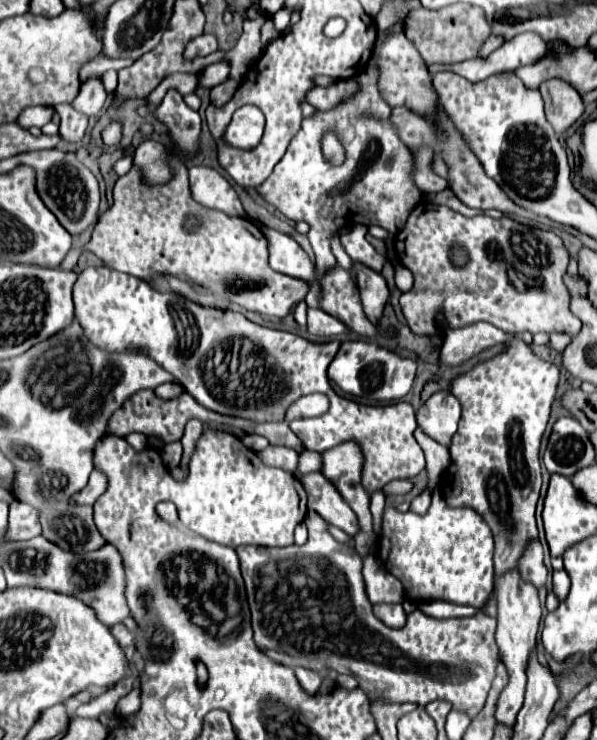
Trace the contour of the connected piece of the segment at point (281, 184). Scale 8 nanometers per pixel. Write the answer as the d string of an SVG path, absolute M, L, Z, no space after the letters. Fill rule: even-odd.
M373 58L369 60L363 74L359 74L359 92L333 108L331 112L317 112L313 118L305 118L301 130L291 140L283 160L275 166L273 174L261 184L259 194L281 210L289 220L309 222L309 242L315 252L317 274L309 282L305 304L309 308L319 308L321 284L319 280L337 266L335 256L329 248L329 238L345 226L355 224L377 224L391 234L405 228L409 214L421 202L421 190L413 180L415 156L401 144L397 128L389 122L391 108L381 100L377 92L377 68L373 68ZM335 132L345 148L343 164L333 166L321 150L321 136Z

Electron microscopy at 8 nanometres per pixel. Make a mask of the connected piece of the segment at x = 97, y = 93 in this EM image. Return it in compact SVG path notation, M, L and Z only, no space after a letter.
M87 80L87 82L81 86L77 98L75 98L71 104L73 104L73 108L75 108L77 112L85 114L87 118L93 118L93 116L97 116L97 114L103 110L105 96L107 96L107 94L105 94L105 88L103 88L101 80Z

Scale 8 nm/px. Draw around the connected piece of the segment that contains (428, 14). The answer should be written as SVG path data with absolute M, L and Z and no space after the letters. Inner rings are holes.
M453 4L441 10L427 10L427 8L413 10L403 22L403 32L409 38L409 42L417 48L427 66L453 64L477 56L481 42L489 36L489 24L481 8L471 4Z

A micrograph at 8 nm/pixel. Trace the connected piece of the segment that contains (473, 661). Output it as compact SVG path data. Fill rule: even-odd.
M309 510L307 512L307 528L309 528L309 540L303 546L289 546L289 548L265 548L265 546L239 546L237 556L241 562L241 572L245 578L245 588L247 588L247 602L249 602L249 610L251 610L251 628L253 628L253 638L259 650L263 650L271 660L275 660L277 664L285 664L289 668L307 668L313 672L327 672L327 670L335 670L339 674L353 674L353 678L357 678L359 688L367 694L369 702L383 702L383 704L403 704L403 702L431 702L431 700L447 700L453 704L453 710L457 712L465 712L469 718L475 718L477 712L483 708L487 692L491 688L493 676L495 676L495 666L499 660L499 652L497 652L497 644L493 638L493 626L495 620L489 618L487 614L483 614L481 610L475 616L469 618L455 618L455 620L437 620L431 616L425 616L421 610L415 610L407 616L407 624L403 628L389 628L385 626L375 614L373 614L373 606L369 602L369 598L365 596L365 584L361 580L361 566L363 560L357 556L357 552L353 550L353 546L349 544L341 544L337 542L331 534L329 534L329 524L315 512Z

